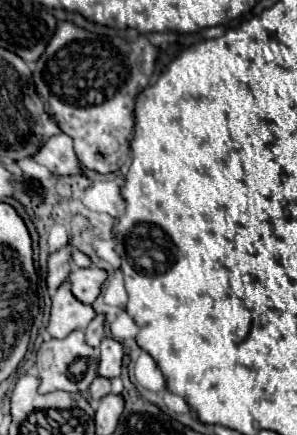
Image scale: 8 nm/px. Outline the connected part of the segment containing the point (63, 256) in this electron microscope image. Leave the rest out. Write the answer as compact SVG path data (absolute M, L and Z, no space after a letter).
M67 243L65 247L61 247L59 251L55 251L55 253L49 255L49 261L47 261L47 267L49 267L47 287L49 287L49 291L55 291L69 277L69 273L71 273L69 271L71 251L73 251L73 247Z

